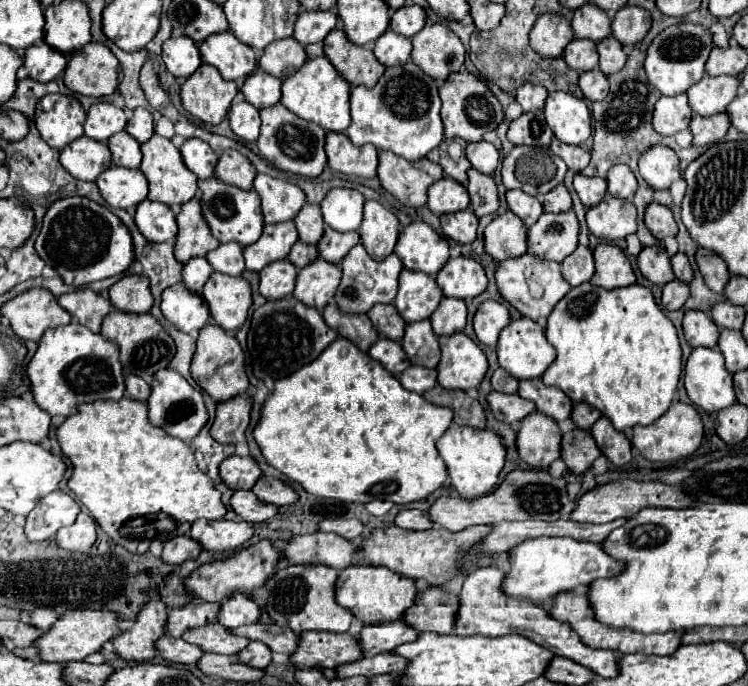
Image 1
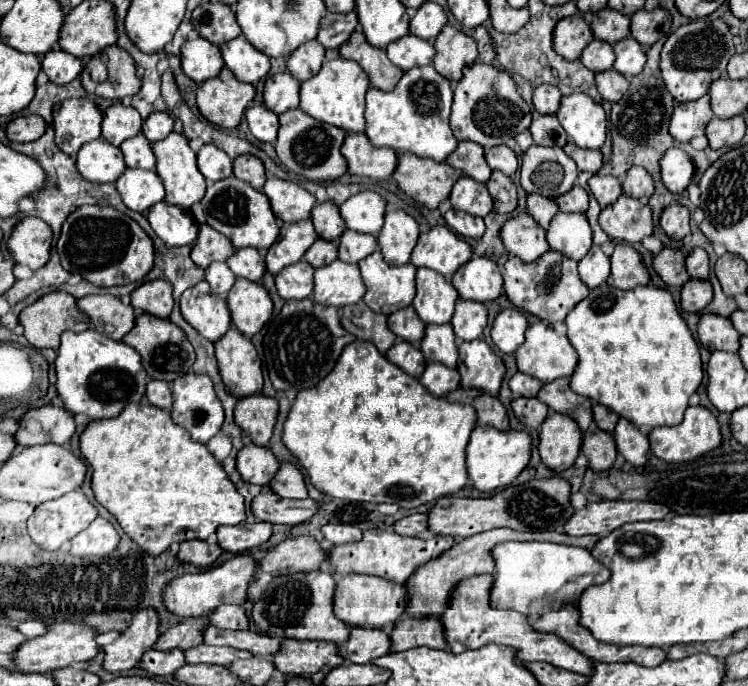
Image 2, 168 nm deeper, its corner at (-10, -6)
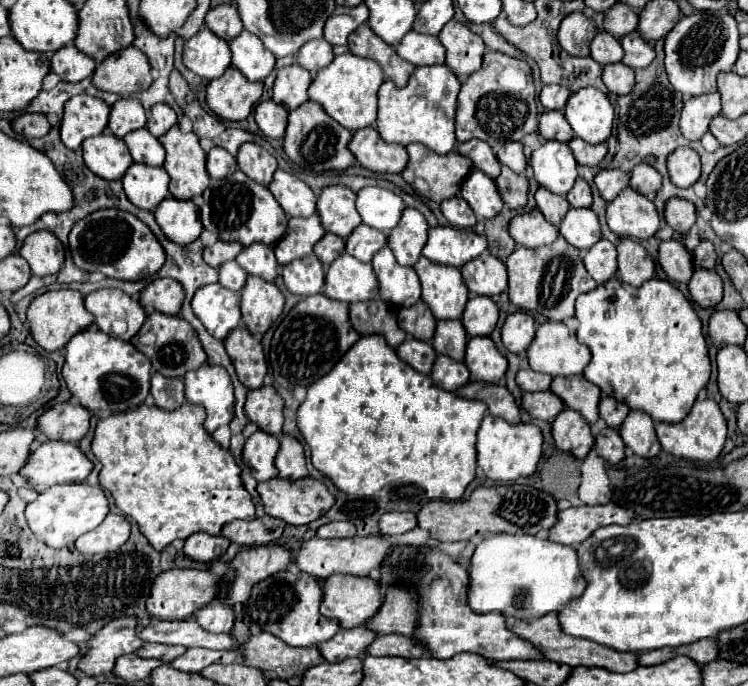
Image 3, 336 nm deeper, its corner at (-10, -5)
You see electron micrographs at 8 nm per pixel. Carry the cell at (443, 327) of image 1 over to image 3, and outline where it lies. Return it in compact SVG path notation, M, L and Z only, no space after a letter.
M474 296L468 300L466 310L462 314L464 328L468 338L472 336L490 336L498 324L498 304L488 296Z

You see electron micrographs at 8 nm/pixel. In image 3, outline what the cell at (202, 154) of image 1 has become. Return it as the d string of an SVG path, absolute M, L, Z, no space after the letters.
M212 148L208 152L208 162L206 162L206 168L208 168L208 174L210 178L226 178L228 174L232 174L238 166L236 166L236 158L232 154L228 154L224 148Z

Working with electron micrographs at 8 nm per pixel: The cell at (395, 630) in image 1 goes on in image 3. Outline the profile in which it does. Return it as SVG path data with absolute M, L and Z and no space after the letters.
M364 626L352 630L338 630L336 636L332 636L328 642L322 642L318 650L326 662L340 662L352 656L360 658L364 656L366 648L374 638L376 634L370 632L368 628L364 630Z

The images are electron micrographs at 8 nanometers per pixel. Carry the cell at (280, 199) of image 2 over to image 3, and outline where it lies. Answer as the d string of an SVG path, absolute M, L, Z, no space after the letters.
M276 170L274 180L268 188L290 218L312 216L316 212L316 196L312 188L290 172Z

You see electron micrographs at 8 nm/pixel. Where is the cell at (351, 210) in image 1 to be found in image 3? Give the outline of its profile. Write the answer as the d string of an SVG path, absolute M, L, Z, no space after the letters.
M368 186L358 192L356 208L366 226L390 232L400 222L406 204L392 190L380 186Z

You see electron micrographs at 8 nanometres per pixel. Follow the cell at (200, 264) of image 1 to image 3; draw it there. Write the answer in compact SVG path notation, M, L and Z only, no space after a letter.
M226 262L220 266L220 284L228 290L242 290L246 284L248 272L240 268L236 262Z

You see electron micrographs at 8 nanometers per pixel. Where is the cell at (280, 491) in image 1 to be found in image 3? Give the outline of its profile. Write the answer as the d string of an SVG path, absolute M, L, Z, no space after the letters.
M282 434L280 450L276 456L276 468L280 470L280 478L286 478L286 480L298 480L308 474L304 446L298 438L290 434Z

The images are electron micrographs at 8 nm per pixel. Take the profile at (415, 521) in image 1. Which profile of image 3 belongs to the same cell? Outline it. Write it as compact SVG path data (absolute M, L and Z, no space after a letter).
M388 512L380 516L378 524L382 534L404 534L412 530L418 522L416 522L416 514L412 512Z

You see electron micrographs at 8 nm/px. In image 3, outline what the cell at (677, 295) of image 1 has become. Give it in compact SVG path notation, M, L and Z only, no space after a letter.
M698 268L692 280L688 282L688 290L694 302L698 302L704 308L710 308L722 300L724 284L722 284L722 278L714 270Z

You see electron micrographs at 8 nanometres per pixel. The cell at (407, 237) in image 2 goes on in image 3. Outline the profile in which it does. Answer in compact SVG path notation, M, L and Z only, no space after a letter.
M406 208L400 224L390 232L388 246L402 266L414 266L428 240L426 218L416 208Z

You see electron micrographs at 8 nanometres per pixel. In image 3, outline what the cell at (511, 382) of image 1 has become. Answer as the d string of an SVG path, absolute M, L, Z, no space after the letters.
M524 368L524 370L520 370L520 372L516 374L516 382L518 382L518 386L520 386L524 392L538 392L538 390L548 390L548 388L550 388L552 376L534 372L534 370L530 370L530 368Z

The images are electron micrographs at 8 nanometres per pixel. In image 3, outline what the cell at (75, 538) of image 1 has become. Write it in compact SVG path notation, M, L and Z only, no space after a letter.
M108 514L100 526L76 540L76 550L84 554L118 550L130 536L130 522L122 514Z

